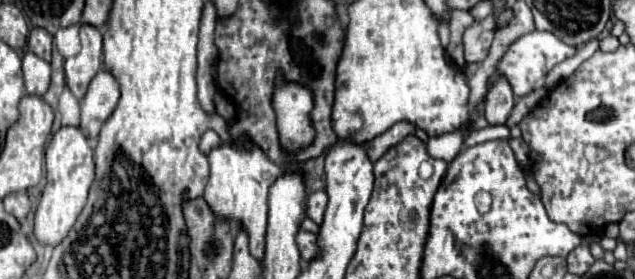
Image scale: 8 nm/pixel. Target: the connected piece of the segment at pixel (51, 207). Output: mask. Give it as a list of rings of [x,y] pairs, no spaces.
[[[61,126],[47,146],[47,186],[35,212],[35,238],[41,244],[57,246],[81,214],[91,182],[95,178],[93,148],[79,126]]]

